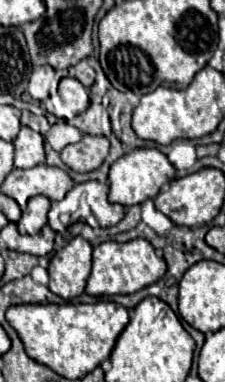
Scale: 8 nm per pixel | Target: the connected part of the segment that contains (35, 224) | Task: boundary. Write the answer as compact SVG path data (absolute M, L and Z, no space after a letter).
M44 195L32 197L32 199L28 201L26 209L22 211L20 221L16 223L16 225L18 225L18 231L20 231L20 233L28 233L28 235L36 235L36 233L48 223L48 219L46 219L48 209L50 209L48 197L44 197Z

